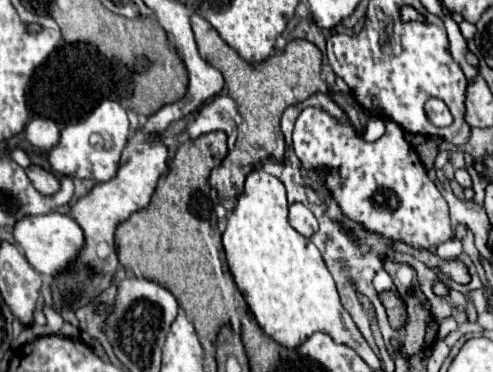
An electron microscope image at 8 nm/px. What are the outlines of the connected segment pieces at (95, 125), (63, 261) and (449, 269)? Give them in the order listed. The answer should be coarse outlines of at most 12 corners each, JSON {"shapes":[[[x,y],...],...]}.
{"shapes":[[[106,99],[60,132],[54,172],[106,182],[140,115]],[[68,214],[24,216],[14,226],[30,266],[62,272],[84,246]],[[448,260],[440,272],[456,284],[470,284],[468,266]]]}

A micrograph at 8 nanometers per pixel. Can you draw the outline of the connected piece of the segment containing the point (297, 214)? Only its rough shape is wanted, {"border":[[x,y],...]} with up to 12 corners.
{"border":[[290,204],[288,222],[302,236],[316,232],[316,218],[304,204]]}

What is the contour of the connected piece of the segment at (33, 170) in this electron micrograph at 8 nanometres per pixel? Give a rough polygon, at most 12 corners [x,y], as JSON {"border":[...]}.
{"border":[[40,168],[26,170],[40,194],[52,196],[60,190],[56,176]]}

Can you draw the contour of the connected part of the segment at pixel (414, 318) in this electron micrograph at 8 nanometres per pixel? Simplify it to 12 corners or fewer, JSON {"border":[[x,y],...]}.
{"border":[[386,260],[384,268],[406,306],[404,348],[422,350],[430,304],[410,266]]}

